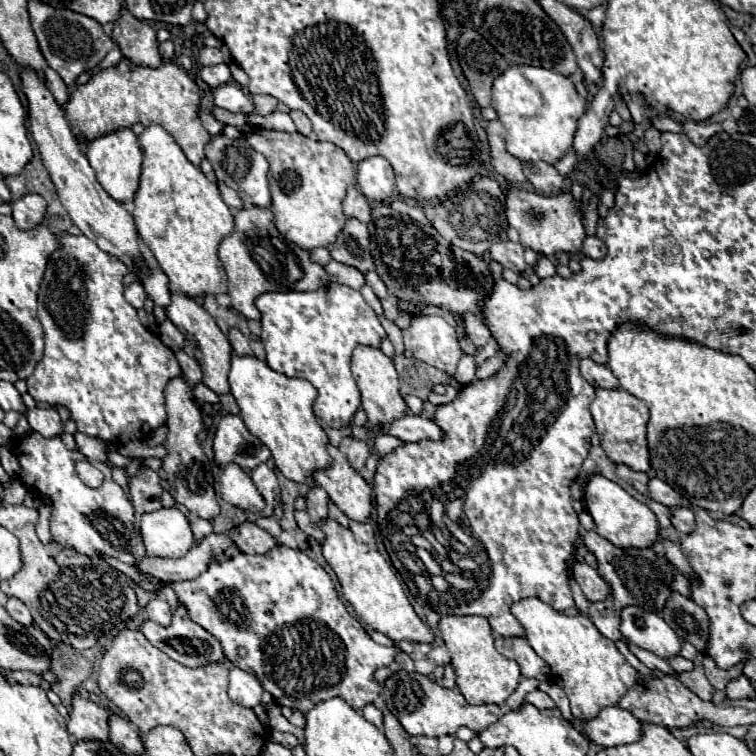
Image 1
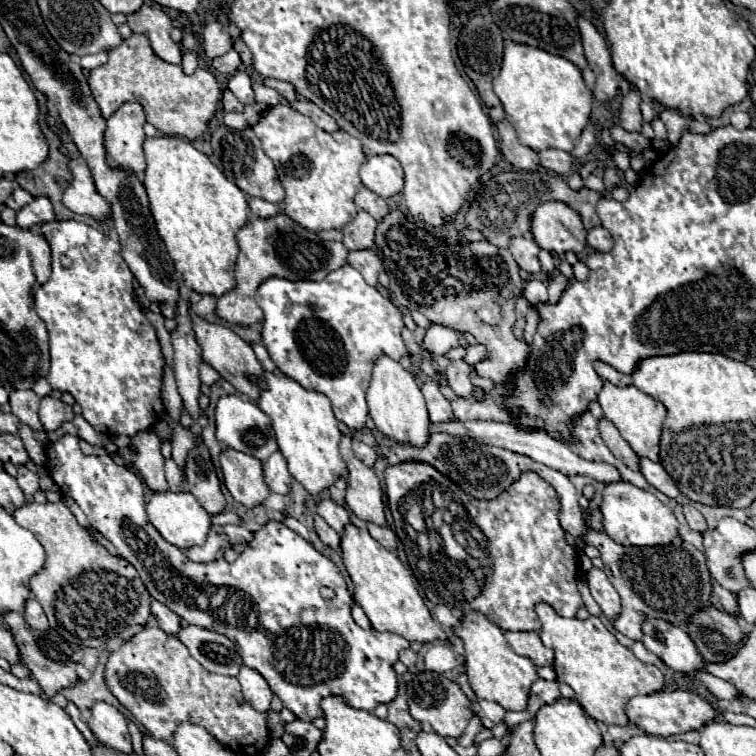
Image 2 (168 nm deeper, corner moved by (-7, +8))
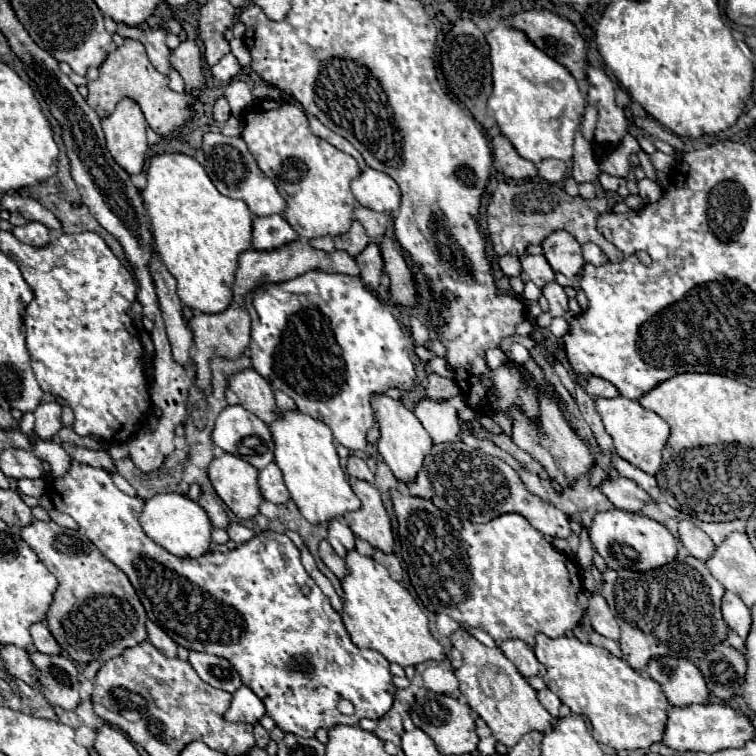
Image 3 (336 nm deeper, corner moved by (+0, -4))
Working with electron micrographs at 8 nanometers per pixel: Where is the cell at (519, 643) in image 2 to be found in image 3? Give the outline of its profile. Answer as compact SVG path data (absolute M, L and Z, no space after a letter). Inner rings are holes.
M505 640L499 644L499 648L517 666L521 676L529 678L529 676L539 676L545 672L545 668L535 658L533 650L523 640Z

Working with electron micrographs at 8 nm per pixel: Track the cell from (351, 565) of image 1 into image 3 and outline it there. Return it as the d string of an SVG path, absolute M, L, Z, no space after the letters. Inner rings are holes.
M323 540L319 544L319 556L325 562L325 566L339 578L343 580L343 624L345 630L351 636L351 642L357 648L371 648L383 654L389 662L395 662L403 668L407 666L417 666L427 660L445 660L443 646L433 638L429 630L429 618L425 612L419 608L415 598L399 584L395 582L387 568L377 564L375 560L361 556L357 550L349 552L347 558L339 558L333 550L333 546ZM347 562L347 568L345 568ZM349 570L349 574L347 574Z

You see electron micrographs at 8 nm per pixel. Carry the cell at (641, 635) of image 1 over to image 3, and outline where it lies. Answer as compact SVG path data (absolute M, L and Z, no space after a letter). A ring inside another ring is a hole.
M653 658L647 666L649 676L661 684L667 700L673 706L707 704L709 690L701 670L689 660Z

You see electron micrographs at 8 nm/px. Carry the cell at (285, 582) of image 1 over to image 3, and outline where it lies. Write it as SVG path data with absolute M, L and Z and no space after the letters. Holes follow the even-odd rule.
M73 462L61 480L51 482L49 498L57 510L69 514L79 524L79 534L87 536L95 548L129 576L149 620L163 628L175 644L229 660L239 672L241 682L263 700L267 716L271 716L283 732L313 738L319 728L329 730L339 724L355 726L361 718L379 720L389 712L395 694L389 662L379 652L361 650L351 642L339 612L305 572L297 546L285 534L265 530L225 554L211 550L201 558L173 556L141 530L139 516L143 502L117 490L103 468L79 462ZM341 698L355 706L353 716L345 716L337 710Z

